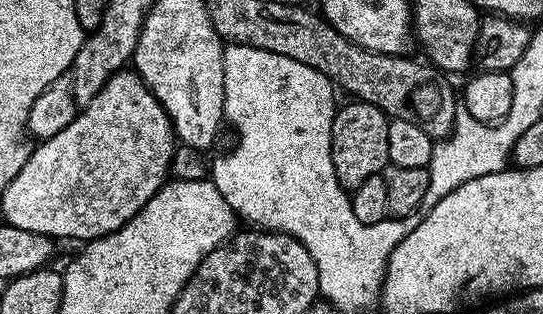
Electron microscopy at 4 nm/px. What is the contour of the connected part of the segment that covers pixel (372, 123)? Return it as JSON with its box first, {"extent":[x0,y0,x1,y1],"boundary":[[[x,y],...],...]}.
{"extent":[331,99,390,191],"boundary":[[[356,99],[342,104],[333,117],[331,127],[331,159],[335,163],[335,175],[346,191],[359,187],[367,179],[378,176],[389,164],[387,155],[387,127],[390,118],[379,107]]]}

